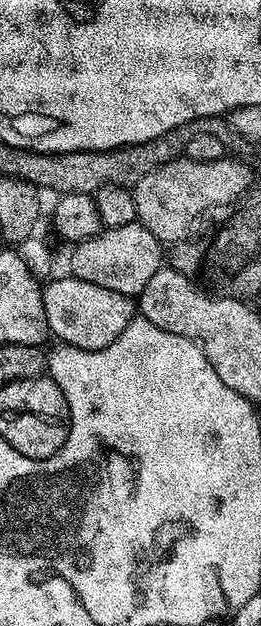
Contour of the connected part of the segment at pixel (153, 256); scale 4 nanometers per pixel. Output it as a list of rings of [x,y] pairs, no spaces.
[[[139,222],[104,228],[94,238],[81,240],[73,248],[76,249],[72,252],[71,275],[93,283],[94,286],[102,286],[133,298],[139,297],[140,292],[146,290],[146,282],[150,282],[150,278],[154,278],[162,266],[162,242],[154,238],[154,234],[150,234],[150,230],[146,230],[146,226]]]

